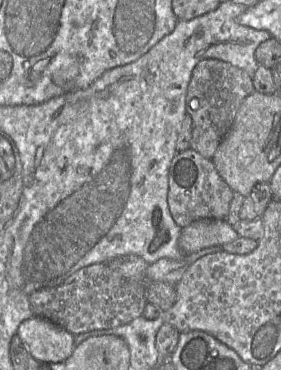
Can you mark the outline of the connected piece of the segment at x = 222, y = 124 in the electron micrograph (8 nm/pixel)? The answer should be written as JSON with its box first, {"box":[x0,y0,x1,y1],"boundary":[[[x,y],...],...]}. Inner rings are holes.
{"box":[185,59,254,159],"boundary":[[[218,59],[198,62],[192,71],[185,101],[186,113],[193,121],[190,148],[204,158],[212,159],[242,101],[254,91],[253,79],[244,70]]]}

